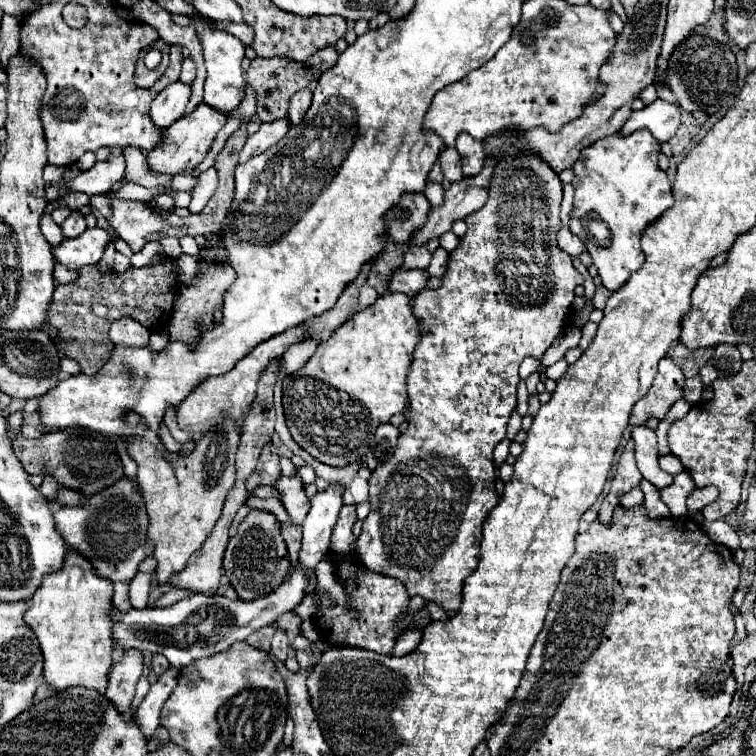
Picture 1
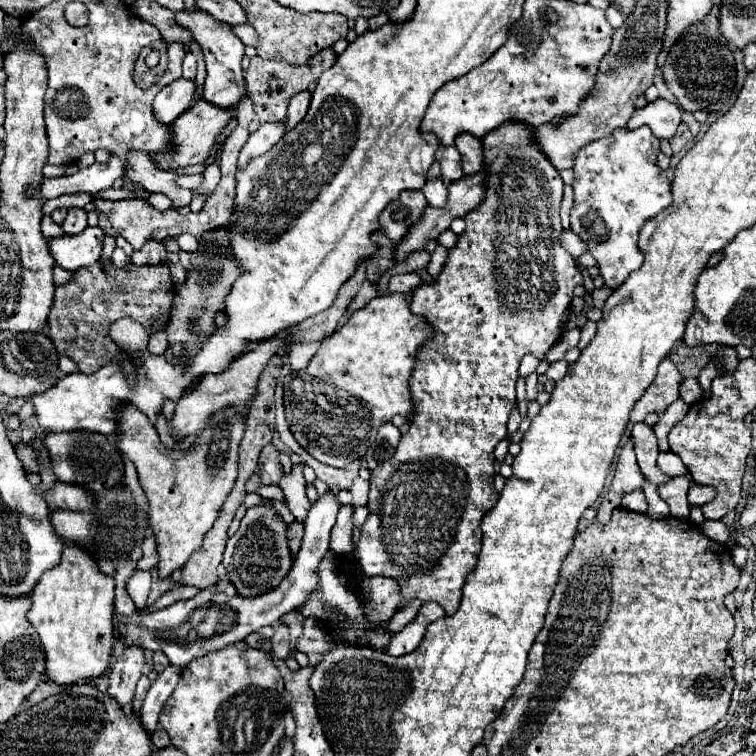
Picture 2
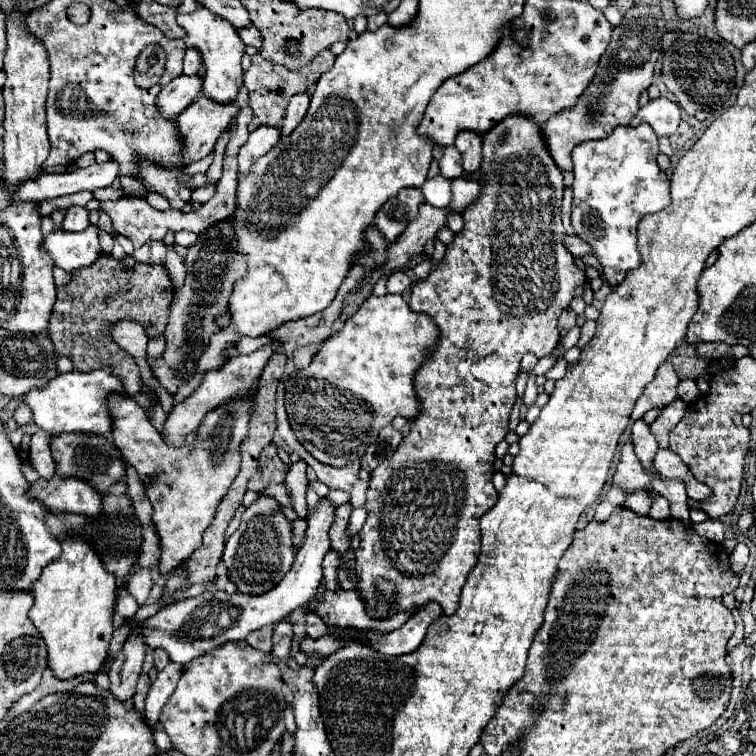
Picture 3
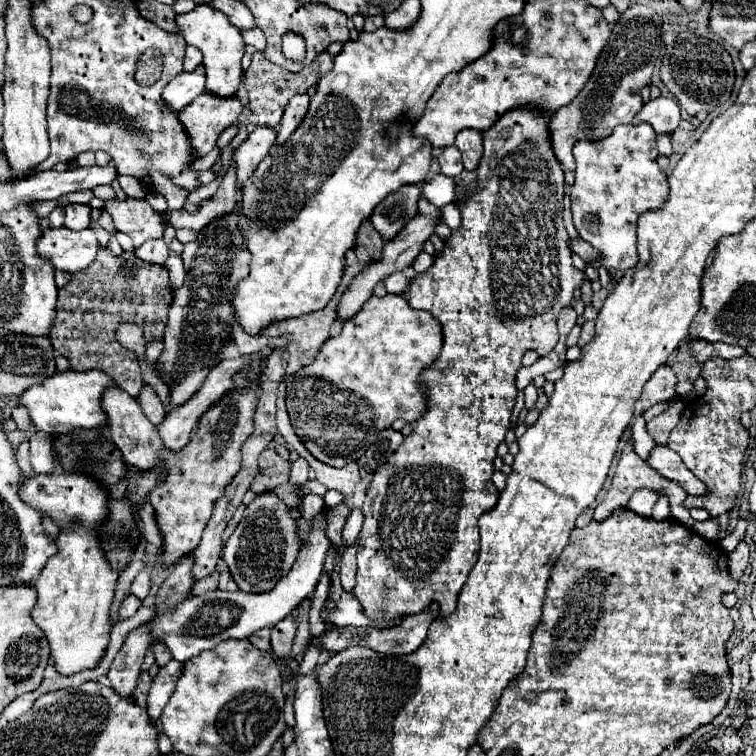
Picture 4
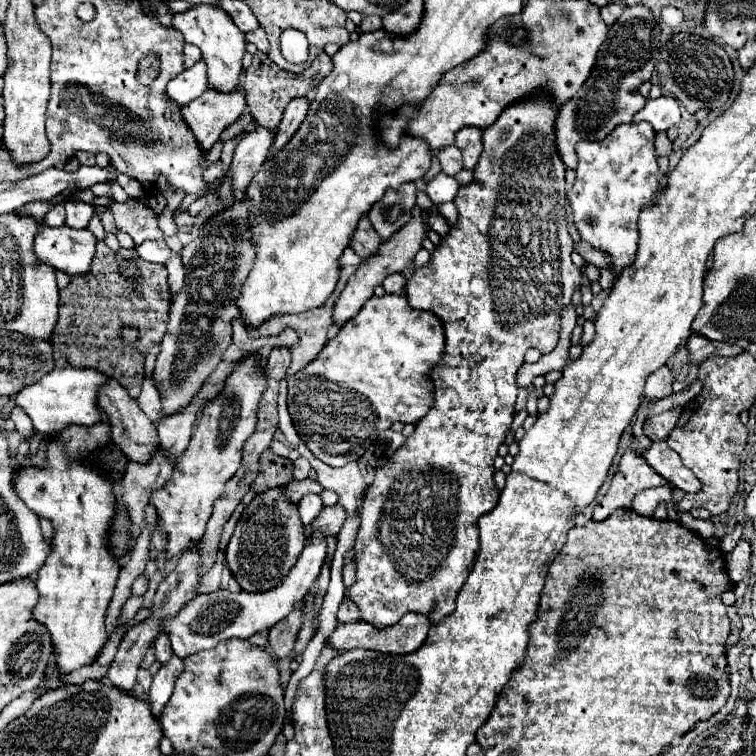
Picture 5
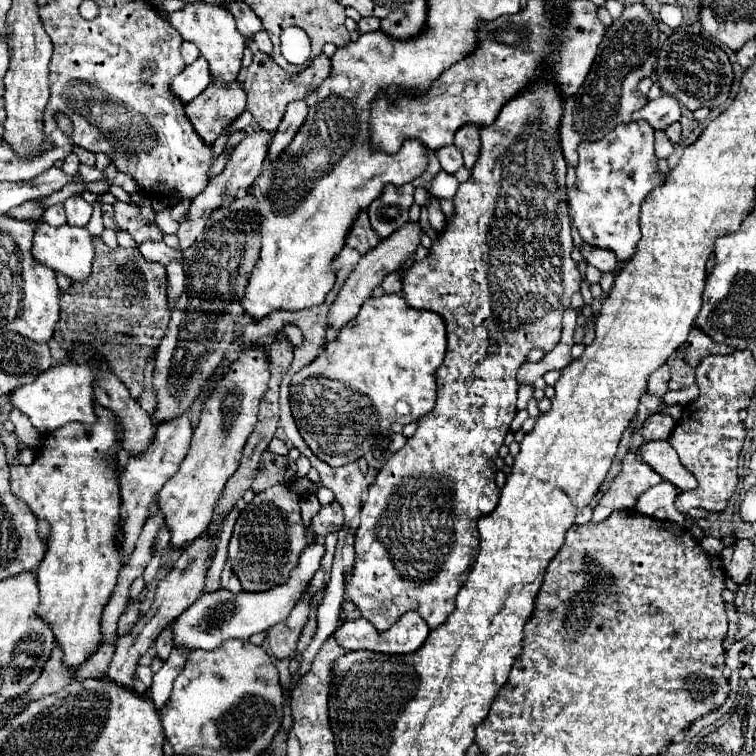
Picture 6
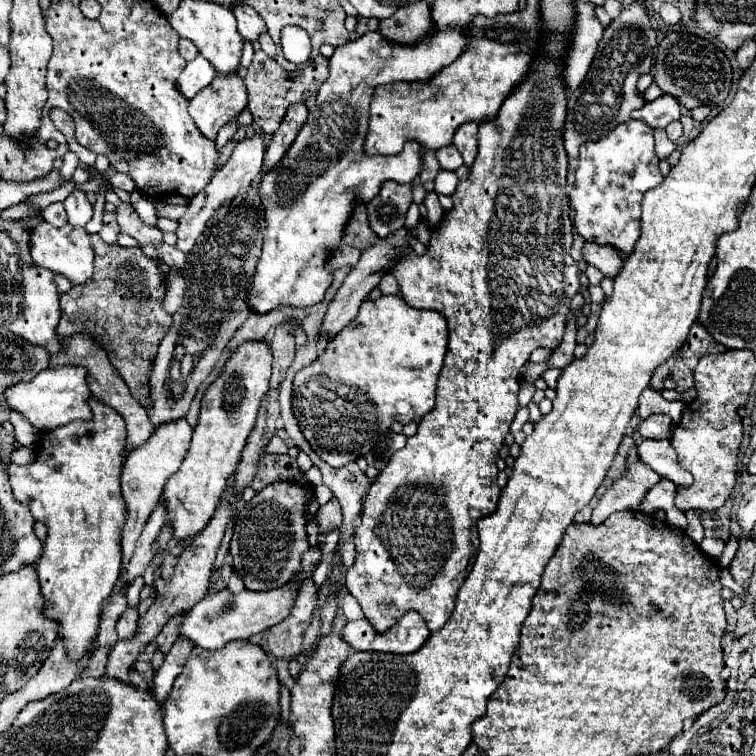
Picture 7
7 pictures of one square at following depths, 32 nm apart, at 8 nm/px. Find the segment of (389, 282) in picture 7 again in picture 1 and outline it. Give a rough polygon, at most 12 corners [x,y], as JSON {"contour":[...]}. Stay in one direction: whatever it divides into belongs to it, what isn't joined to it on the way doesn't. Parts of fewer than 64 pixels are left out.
{"contour":[[426,270],[396,272],[390,292],[414,294],[426,286]]}

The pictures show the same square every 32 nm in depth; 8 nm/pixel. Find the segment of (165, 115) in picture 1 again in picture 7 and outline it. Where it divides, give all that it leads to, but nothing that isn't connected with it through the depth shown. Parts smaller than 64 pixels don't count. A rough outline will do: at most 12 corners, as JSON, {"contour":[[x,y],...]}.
{"contour":[[204,56],[188,62],[176,84],[192,98],[216,76]]}

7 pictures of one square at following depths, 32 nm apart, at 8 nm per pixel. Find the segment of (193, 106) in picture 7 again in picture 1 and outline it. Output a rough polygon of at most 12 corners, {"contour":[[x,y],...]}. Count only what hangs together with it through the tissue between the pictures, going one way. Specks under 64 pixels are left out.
{"contour":[[208,104],[182,116],[148,152],[160,174],[180,174],[208,154],[228,114]]}

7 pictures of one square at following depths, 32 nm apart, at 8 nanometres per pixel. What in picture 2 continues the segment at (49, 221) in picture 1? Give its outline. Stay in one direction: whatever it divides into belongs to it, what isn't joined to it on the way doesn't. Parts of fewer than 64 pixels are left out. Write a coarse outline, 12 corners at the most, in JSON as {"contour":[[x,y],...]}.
{"contour":[[44,215],[41,231],[45,238],[63,234],[61,225]]}

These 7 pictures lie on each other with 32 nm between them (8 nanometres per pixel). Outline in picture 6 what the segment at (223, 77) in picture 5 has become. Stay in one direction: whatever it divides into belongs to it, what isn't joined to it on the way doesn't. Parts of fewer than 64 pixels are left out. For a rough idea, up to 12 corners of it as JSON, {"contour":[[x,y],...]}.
{"contour":[[186,2],[172,26],[200,48],[212,78],[238,78],[244,36],[232,12]]}

